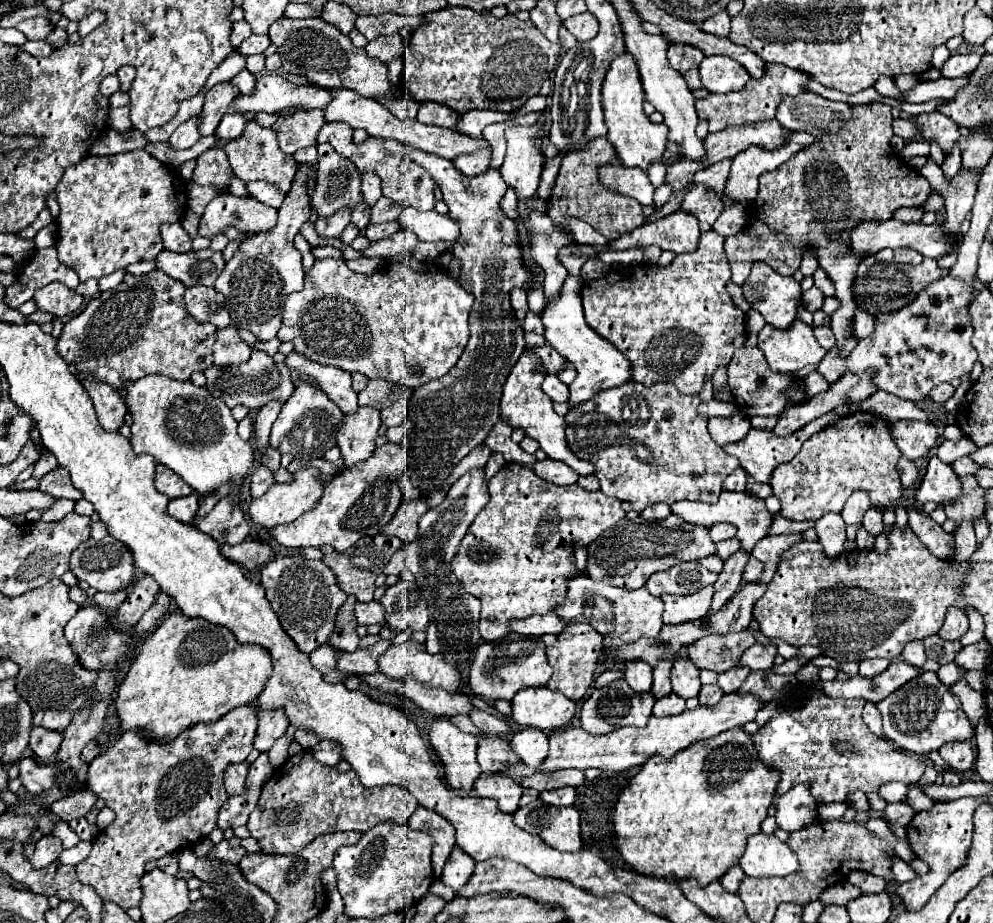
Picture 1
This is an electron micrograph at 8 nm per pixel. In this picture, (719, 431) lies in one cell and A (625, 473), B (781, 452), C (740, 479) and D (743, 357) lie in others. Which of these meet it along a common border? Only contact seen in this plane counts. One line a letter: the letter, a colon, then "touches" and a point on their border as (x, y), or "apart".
A: touches (712, 437)
B: touches (739, 440)
C: apart
D: touches (742, 413)

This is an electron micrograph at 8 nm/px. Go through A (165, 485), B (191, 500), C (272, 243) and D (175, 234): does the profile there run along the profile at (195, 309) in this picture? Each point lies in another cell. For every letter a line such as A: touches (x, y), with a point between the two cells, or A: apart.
A: apart
B: apart
C: touches (224, 303)
D: apart

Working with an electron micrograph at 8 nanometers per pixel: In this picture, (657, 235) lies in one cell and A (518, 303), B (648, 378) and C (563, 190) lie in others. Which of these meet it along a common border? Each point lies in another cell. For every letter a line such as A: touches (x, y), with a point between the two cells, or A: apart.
A: apart
B: touches (691, 250)
C: touches (627, 233)

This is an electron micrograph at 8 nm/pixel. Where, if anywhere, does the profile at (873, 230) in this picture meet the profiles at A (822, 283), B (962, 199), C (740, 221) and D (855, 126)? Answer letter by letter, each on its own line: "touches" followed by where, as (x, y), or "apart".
A: apart
B: touches (945, 234)
C: apart
D: touches (856, 226)

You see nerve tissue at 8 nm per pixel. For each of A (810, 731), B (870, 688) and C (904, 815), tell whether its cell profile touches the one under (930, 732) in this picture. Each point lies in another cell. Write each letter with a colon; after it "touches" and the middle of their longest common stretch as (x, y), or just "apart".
A: touches (902, 749)
B: touches (899, 688)
C: apart

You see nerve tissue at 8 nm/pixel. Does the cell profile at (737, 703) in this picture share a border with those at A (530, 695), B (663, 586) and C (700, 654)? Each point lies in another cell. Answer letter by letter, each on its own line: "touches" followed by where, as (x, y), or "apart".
A: touches (555, 730)
B: apart
C: apart

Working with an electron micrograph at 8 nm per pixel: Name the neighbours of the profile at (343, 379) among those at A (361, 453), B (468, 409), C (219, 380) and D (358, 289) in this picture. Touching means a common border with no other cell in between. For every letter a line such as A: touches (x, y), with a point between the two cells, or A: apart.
A: touches (352, 411)
B: apart
C: touches (287, 367)
D: touches (321, 363)

